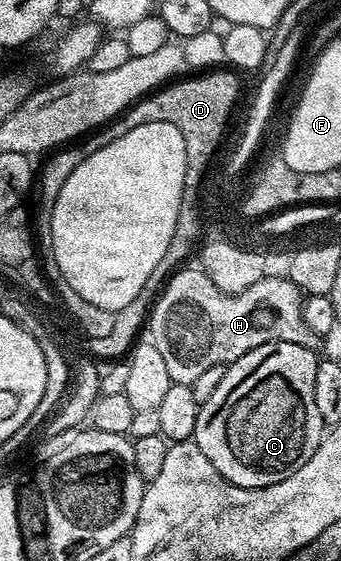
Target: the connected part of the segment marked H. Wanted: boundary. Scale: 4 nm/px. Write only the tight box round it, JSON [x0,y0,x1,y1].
[145,268,317,386]

